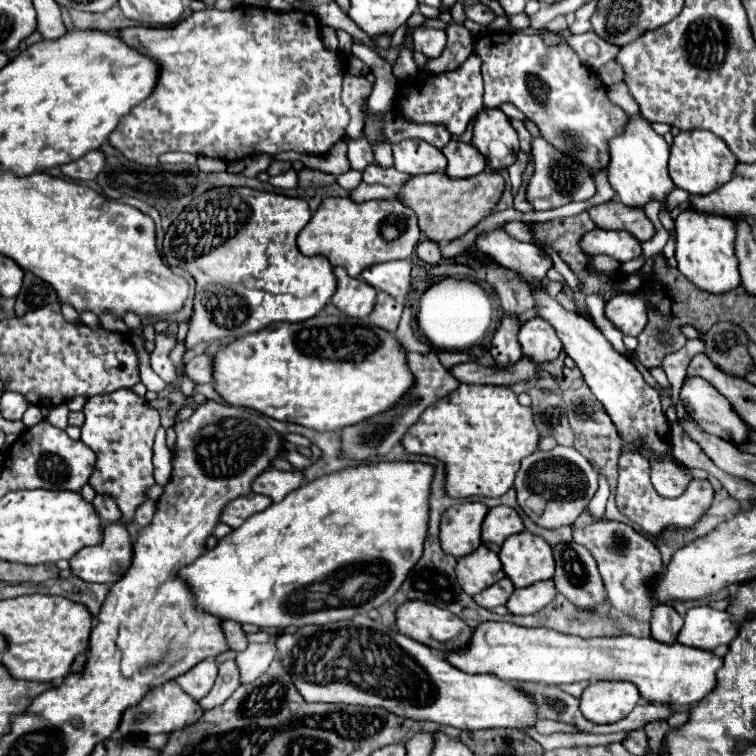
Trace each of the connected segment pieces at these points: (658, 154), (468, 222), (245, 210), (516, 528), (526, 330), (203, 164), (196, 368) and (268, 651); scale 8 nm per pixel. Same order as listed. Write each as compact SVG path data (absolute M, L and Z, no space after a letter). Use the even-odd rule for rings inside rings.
M632 116L624 134L610 140L608 182L618 194L618 200L630 208L644 208L652 200L664 202L676 188L668 176L668 144L642 116Z
M484 170L478 176L462 180L450 178L444 172L436 172L436 174L414 176L412 180L408 180L404 188L400 188L400 198L406 206L410 206L416 212L420 230L432 242L452 242L464 236L470 228L474 228L482 218L486 218L496 208L504 188L506 182L502 174L494 170Z
M228 186L212 188L212 190L204 192L204 196L196 196L196 200L192 200L192 204L188 204L188 208L184 208L184 212L180 212L180 220L176 220L176 224L172 224L172 228L168 228L168 232L164 236L164 256L166 256L170 266L178 266L196 278L194 316L190 320L190 330L188 330L188 336L184 340L186 352L192 350L200 340L212 342L212 340L218 340L224 336L246 336L246 334L258 332L258 330L262 330L274 322L308 320L308 318L316 316L330 302L330 298L336 290L336 278L334 278L330 262L324 256L304 256L296 246L296 236L308 224L310 216L312 216L312 212L310 212L308 202L304 198L284 196L284 194L274 194L274 192L260 192L260 190L252 190L252 188L228 188Z
M496 506L492 508L482 524L482 544L486 548L492 548L492 552L500 552L502 542L524 530L524 524L518 516L518 512L510 506ZM496 544L496 546L492 546Z
M538 316L522 324L518 342L524 354L532 356L538 364L550 362L558 358L558 354L562 352L562 344L560 338L556 336L556 330L546 320L540 320Z
M198 158L198 166L204 172L220 172L220 170L226 170L226 162L214 160L214 158Z
M200 354L194 356L188 364L186 364L186 374L196 382L210 382L214 378L214 358L208 354Z
M268 640L268 642L262 642L262 644L248 644L246 650L238 652L234 662L240 668L242 682L252 682L262 672L266 672L266 668L270 666L270 662L274 658L276 658L276 642Z

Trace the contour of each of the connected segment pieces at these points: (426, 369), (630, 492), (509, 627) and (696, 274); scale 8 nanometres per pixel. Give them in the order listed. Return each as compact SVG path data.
M410 352L408 354L408 366L412 370L412 374L416 376L416 386L388 412L384 414L378 414L378 416L372 416L370 420L364 420L360 424L354 424L354 426L348 426L342 430L342 454L346 458L354 458L354 460L370 460L372 456L384 456L388 454L394 444L398 444L404 436L404 432L420 418L420 414L432 406L436 400L442 400L444 396L448 396L452 390L456 390L460 386L460 382L452 376L450 370L446 370L436 352L424 356L424 354L416 354L416 352Z
M630 450L620 456L620 476L618 476L618 490L616 490L616 504L618 510L628 516L632 522L636 522L644 532L660 534L666 526L680 526L690 528L694 526L706 512L706 508L712 502L714 490L708 480L692 480L688 490L680 498L662 498L652 482L650 482L650 464L644 456Z
M482 622L472 632L472 642L460 652L446 652L444 658L472 674L494 674L508 682L534 682L558 686L564 682L626 680L636 684L640 696L652 702L690 706L700 702L716 684L722 658L706 650L690 648L680 642L662 644L654 638L610 636L580 638L548 628L524 628L510 622Z
M684 208L674 222L678 270L706 292L720 294L736 288L740 284L740 274L738 260L734 256L734 220L728 220L728 216L708 216L708 212L692 212L692 208Z

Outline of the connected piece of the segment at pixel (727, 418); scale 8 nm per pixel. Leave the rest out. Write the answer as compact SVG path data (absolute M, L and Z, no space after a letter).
M684 378L680 402L704 432L728 442L748 442L746 426L734 412L732 404L702 378Z

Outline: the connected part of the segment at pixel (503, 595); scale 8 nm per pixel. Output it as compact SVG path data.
M502 578L498 584L486 588L484 592L480 592L474 600L476 600L482 608L496 608L496 606L500 606L500 604L506 604L506 602L508 602L508 596L512 596L514 590L516 590L516 588L514 588L512 580Z

